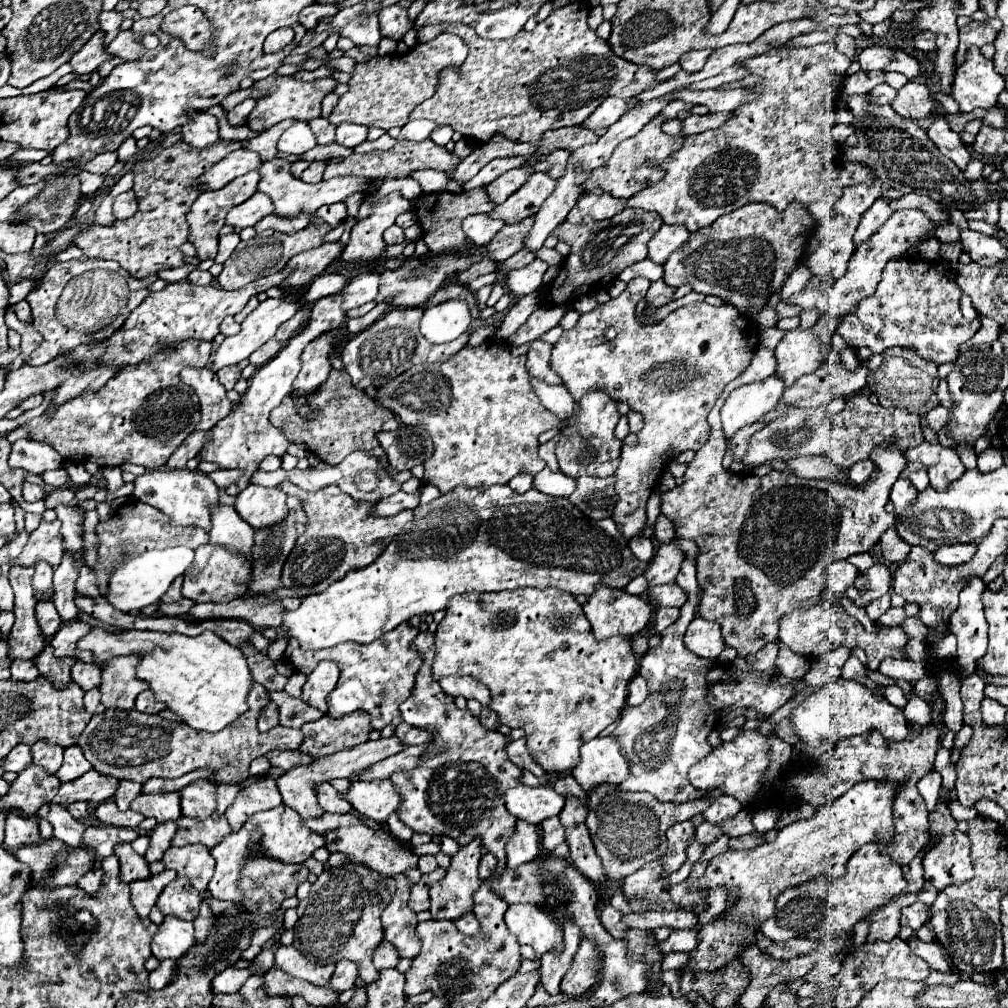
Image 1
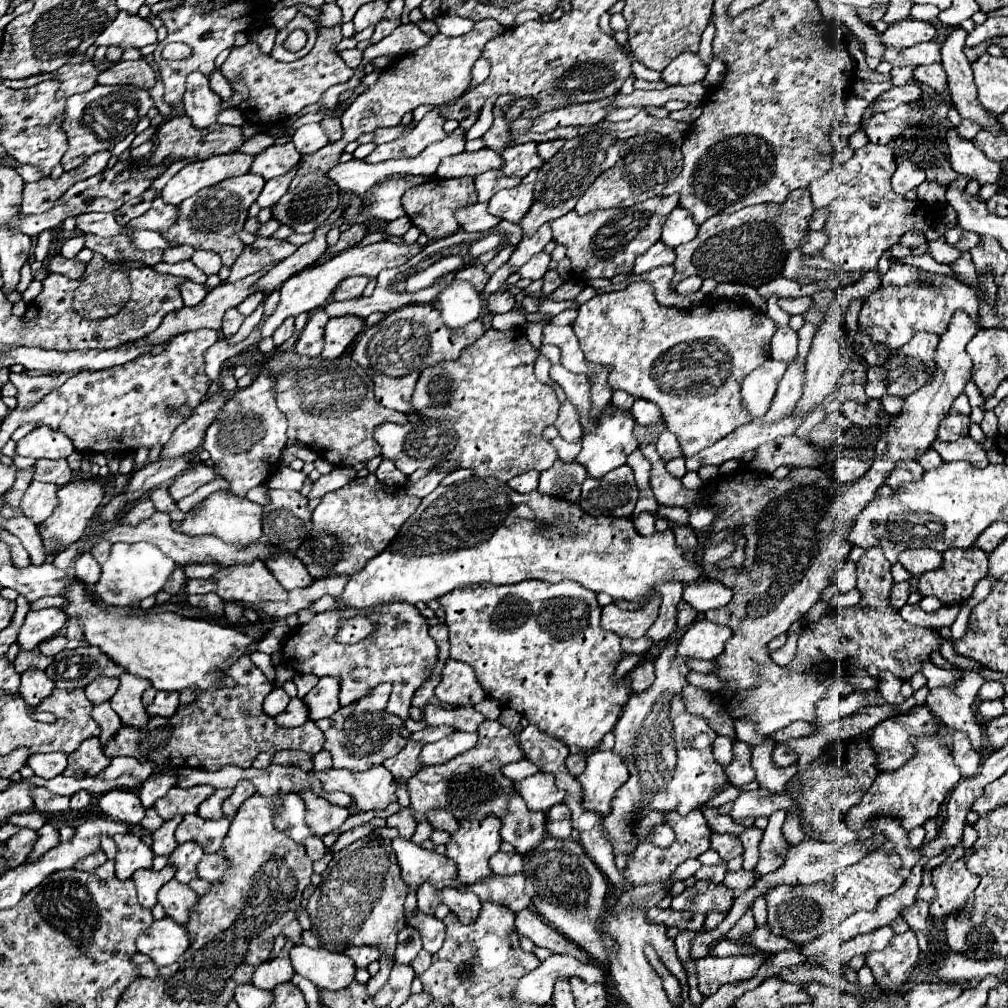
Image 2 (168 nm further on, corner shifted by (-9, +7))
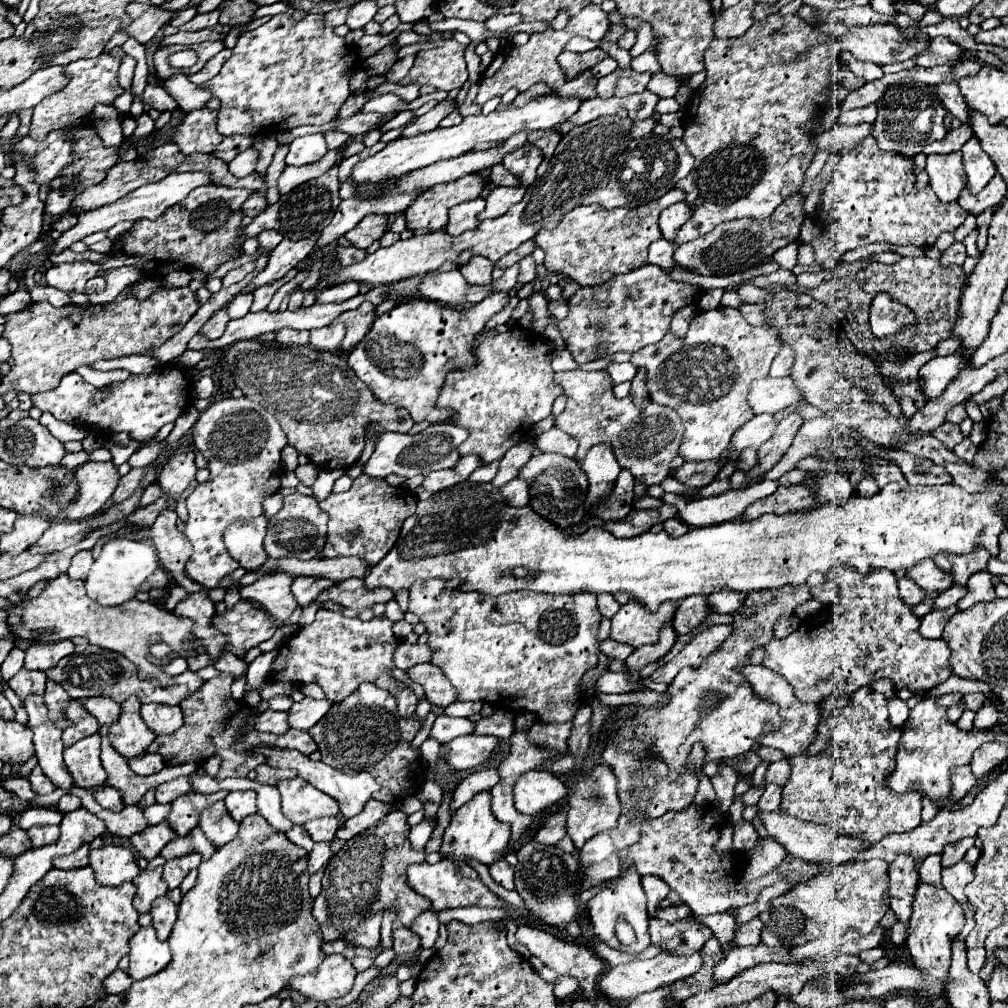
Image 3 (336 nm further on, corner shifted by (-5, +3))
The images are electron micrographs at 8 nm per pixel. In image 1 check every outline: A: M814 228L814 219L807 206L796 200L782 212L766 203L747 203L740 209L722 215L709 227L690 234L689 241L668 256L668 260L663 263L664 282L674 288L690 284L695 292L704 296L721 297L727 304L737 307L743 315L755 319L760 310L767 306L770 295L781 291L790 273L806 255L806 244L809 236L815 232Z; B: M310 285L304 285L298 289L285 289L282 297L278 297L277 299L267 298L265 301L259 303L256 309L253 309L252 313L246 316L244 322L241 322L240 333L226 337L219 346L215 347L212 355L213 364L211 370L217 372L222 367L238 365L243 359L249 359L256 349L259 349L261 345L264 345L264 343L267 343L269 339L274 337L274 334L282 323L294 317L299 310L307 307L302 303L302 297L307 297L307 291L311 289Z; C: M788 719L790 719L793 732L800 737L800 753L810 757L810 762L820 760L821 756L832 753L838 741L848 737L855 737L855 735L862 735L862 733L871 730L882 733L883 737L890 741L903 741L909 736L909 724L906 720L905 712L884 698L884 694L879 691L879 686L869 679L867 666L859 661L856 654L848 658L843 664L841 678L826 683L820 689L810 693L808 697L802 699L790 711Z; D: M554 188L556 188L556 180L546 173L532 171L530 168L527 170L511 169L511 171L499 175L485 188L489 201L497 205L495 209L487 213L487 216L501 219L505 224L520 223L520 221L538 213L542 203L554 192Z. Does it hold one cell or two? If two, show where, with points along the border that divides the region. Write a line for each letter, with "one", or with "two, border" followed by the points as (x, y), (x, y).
A: one
B: one
C: two, border (840, 678), (857, 680), (867, 686), (878, 697), (884, 699)
D: two, border (532, 171), (521, 187), (512, 192), (497, 206)

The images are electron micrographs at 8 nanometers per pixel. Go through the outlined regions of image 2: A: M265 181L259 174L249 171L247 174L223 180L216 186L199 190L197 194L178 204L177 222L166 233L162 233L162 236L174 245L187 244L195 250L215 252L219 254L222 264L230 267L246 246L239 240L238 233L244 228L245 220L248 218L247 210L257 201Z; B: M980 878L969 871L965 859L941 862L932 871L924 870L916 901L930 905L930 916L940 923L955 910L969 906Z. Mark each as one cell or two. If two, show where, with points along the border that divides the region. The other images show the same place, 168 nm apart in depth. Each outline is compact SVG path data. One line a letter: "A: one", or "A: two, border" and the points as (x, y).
A: one
B: two, border (931, 871), (931, 881), (935, 891), (935, 898), (931, 905)

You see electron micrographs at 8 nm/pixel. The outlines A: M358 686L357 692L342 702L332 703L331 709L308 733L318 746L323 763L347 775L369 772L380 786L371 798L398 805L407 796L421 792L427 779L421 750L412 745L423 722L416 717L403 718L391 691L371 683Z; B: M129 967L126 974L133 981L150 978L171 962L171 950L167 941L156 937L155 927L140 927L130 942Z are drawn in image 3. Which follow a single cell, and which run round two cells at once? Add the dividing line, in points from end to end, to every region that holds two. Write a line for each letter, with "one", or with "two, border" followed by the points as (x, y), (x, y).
A: one
B: one

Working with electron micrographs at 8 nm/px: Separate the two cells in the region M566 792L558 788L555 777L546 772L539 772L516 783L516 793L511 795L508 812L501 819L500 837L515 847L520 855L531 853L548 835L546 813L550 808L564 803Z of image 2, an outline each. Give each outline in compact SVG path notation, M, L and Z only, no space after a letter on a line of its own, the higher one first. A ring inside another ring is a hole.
M539 772L516 783L516 793L532 812L547 813L550 808L564 803L566 792L558 788L555 777Z
M518 793L511 795L507 815L503 816L501 822L500 837L503 841L512 844L520 855L531 853L531 850L537 848L548 835L546 830L546 813L529 810Z

